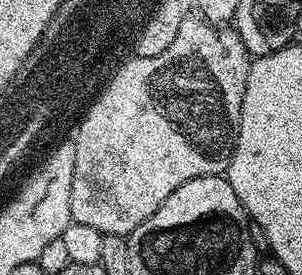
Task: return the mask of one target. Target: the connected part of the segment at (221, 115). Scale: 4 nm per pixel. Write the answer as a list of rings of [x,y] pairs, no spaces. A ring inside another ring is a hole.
[[[188,19],[177,28],[177,39],[166,42],[165,51],[161,51],[154,57],[132,56],[124,60],[114,70],[111,82],[100,88],[97,96],[86,106],[87,114],[83,122],[78,123],[76,128],[76,153],[75,174],[73,175],[73,187],[71,188],[71,220],[77,223],[85,223],[85,227],[94,227],[102,233],[117,233],[126,235],[133,232],[181,183],[189,183],[189,179],[198,177],[217,177],[226,174],[227,165],[231,161],[231,150],[235,148],[235,134],[239,128],[239,116],[241,115],[241,103],[245,95],[245,87],[249,79],[249,71],[253,54],[247,50],[245,43],[239,38],[238,32],[231,27],[216,27],[202,19]]]

